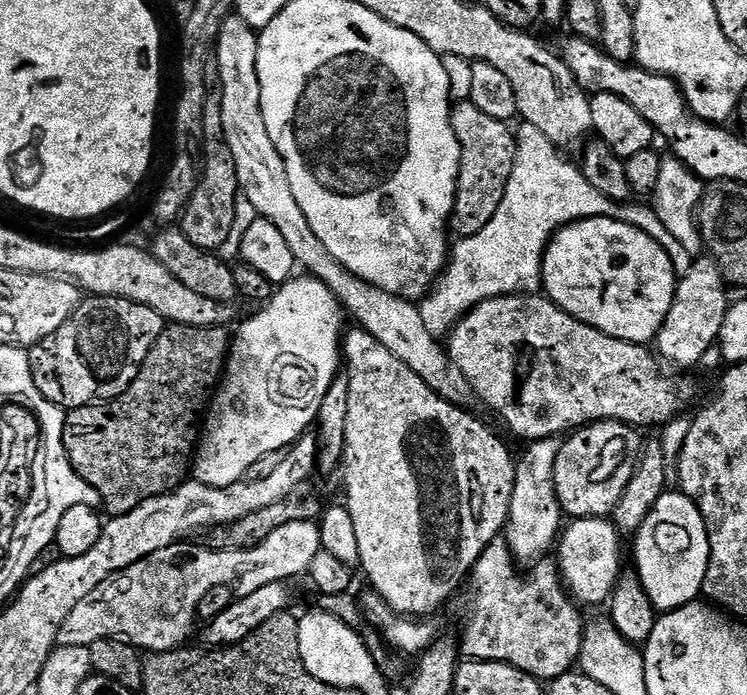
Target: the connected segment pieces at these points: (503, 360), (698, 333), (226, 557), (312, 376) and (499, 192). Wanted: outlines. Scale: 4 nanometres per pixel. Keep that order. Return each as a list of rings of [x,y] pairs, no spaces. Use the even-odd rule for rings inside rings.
[[[513,294],[511,296],[496,296],[493,300],[482,302],[477,308],[472,309],[464,319],[456,323],[446,340],[448,355],[452,358],[452,363],[456,369],[464,375],[464,380],[468,384],[471,395],[477,396],[488,408],[493,408],[498,415],[504,419],[504,424],[516,436],[521,436],[524,442],[533,440],[547,440],[559,437],[559,432],[563,434],[571,433],[577,428],[584,427],[585,424],[594,424],[597,420],[617,419],[625,424],[641,426],[640,424],[657,424],[663,426],[668,421],[672,421],[676,416],[685,411],[688,399],[692,396],[692,388],[684,380],[671,380],[668,376],[656,376],[656,364],[658,360],[655,355],[643,344],[626,342],[574,318],[568,312],[562,311],[558,305],[540,294]]]
[[[711,258],[693,259],[690,270],[679,277],[676,297],[670,306],[666,322],[656,333],[655,351],[659,359],[676,368],[692,368],[701,363],[706,350],[720,339],[724,330],[724,319],[730,307],[729,289],[724,283],[724,275]]]
[[[307,520],[306,522],[286,522],[286,526],[278,526],[278,530],[271,532],[266,539],[255,544],[252,548],[241,548],[239,550],[223,550],[224,552],[192,552],[185,558],[182,553],[176,552],[175,547],[162,549],[162,555],[158,562],[147,560],[140,567],[133,568],[127,575],[120,572],[117,576],[111,576],[102,586],[95,591],[74,610],[70,610],[70,618],[62,622],[60,631],[59,646],[78,646],[79,648],[91,649],[94,642],[99,640],[123,640],[137,650],[148,652],[168,652],[176,648],[188,632],[184,627],[188,624],[188,616],[196,612],[196,607],[204,600],[204,595],[211,588],[219,584],[228,584],[236,580],[237,593],[247,594],[266,586],[270,582],[291,581],[291,576],[303,577],[307,573],[310,562],[314,562],[316,555],[322,551],[320,547],[320,525],[317,521]]]
[[[293,278],[279,285],[272,299],[259,309],[261,312],[234,332],[226,375],[211,401],[206,427],[194,453],[194,472],[201,481],[241,479],[247,473],[247,462],[227,456],[235,444],[241,444],[252,460],[271,452],[283,453],[300,439],[300,420],[317,419],[323,396],[342,364],[346,312],[320,280],[303,279]]]
[[[471,100],[452,104],[452,125],[460,143],[460,173],[456,183],[456,205],[452,211],[450,228],[457,237],[478,234],[502,206],[510,174],[516,165],[516,136],[505,121],[482,114]]]

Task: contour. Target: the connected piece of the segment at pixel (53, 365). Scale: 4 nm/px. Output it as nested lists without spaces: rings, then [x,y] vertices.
[[[92,296],[85,299],[81,303],[80,307],[76,309],[73,314],[64,325],[52,336],[47,336],[44,340],[38,341],[37,344],[33,344],[28,352],[28,365],[32,368],[32,383],[37,393],[41,392],[43,399],[50,403],[54,403],[63,410],[71,410],[73,408],[81,408],[87,404],[95,404],[97,402],[103,402],[105,400],[111,400],[113,396],[121,396],[123,392],[134,382],[134,378],[138,374],[140,367],[144,365],[144,359],[150,354],[150,350],[154,346],[154,342],[162,335],[166,327],[165,320],[160,317],[154,310],[149,308],[142,308],[139,304],[131,302],[118,302],[114,296]]]

